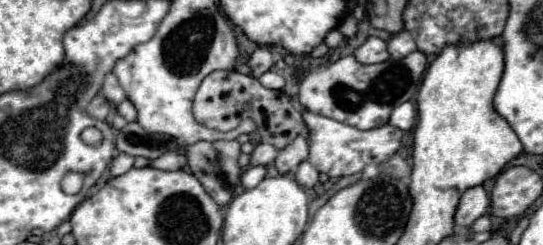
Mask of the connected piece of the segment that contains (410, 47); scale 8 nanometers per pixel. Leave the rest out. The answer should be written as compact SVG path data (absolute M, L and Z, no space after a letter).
M408 30L392 34L392 38L386 42L386 46L390 52L390 60L394 60L394 62L406 58L406 54L412 54L416 50L416 42Z

